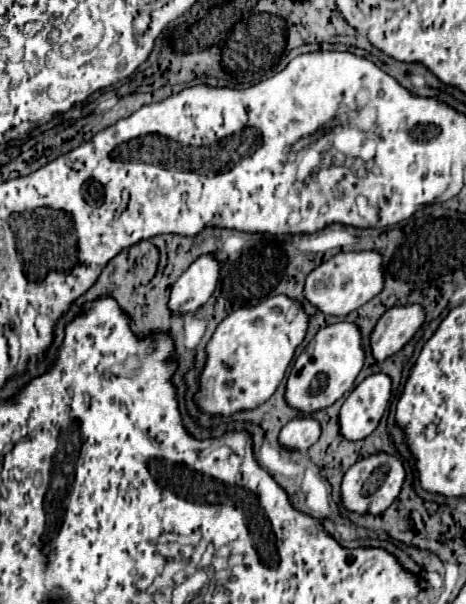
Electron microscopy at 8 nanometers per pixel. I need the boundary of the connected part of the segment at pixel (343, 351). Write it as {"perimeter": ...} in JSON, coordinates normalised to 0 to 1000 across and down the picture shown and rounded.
{"perimeter":[[[747,531],[704,538],[674,555],[674,561],[631,598],[631,608],[614,631],[609,661],[618,674],[652,687],[682,684],[708,674],[721,661],[730,661],[742,647],[760,641],[760,627],[768,624],[777,604],[781,604],[781,578],[773,565],[773,545]]]}

